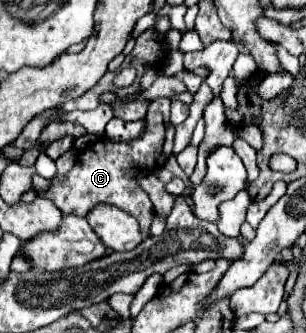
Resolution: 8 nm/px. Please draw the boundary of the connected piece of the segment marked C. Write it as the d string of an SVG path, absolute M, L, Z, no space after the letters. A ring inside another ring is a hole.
M158 98L150 106L150 114L146 118L146 132L130 142L112 142L108 138L96 140L92 146L88 146L76 160L74 170L68 174L66 182L52 184L48 192L38 192L40 196L46 196L52 200L62 214L76 214L86 216L86 212L92 208L92 204L98 204L102 200L108 200L108 204L118 206L120 210L128 212L130 216L136 216L140 231L144 238L150 234L150 224L154 216L154 206L144 190L138 188L138 184L122 172L122 168L132 170L136 174L136 168L148 168L150 164L162 166L166 158L172 154L172 142L174 142L174 126L170 124L170 100Z

